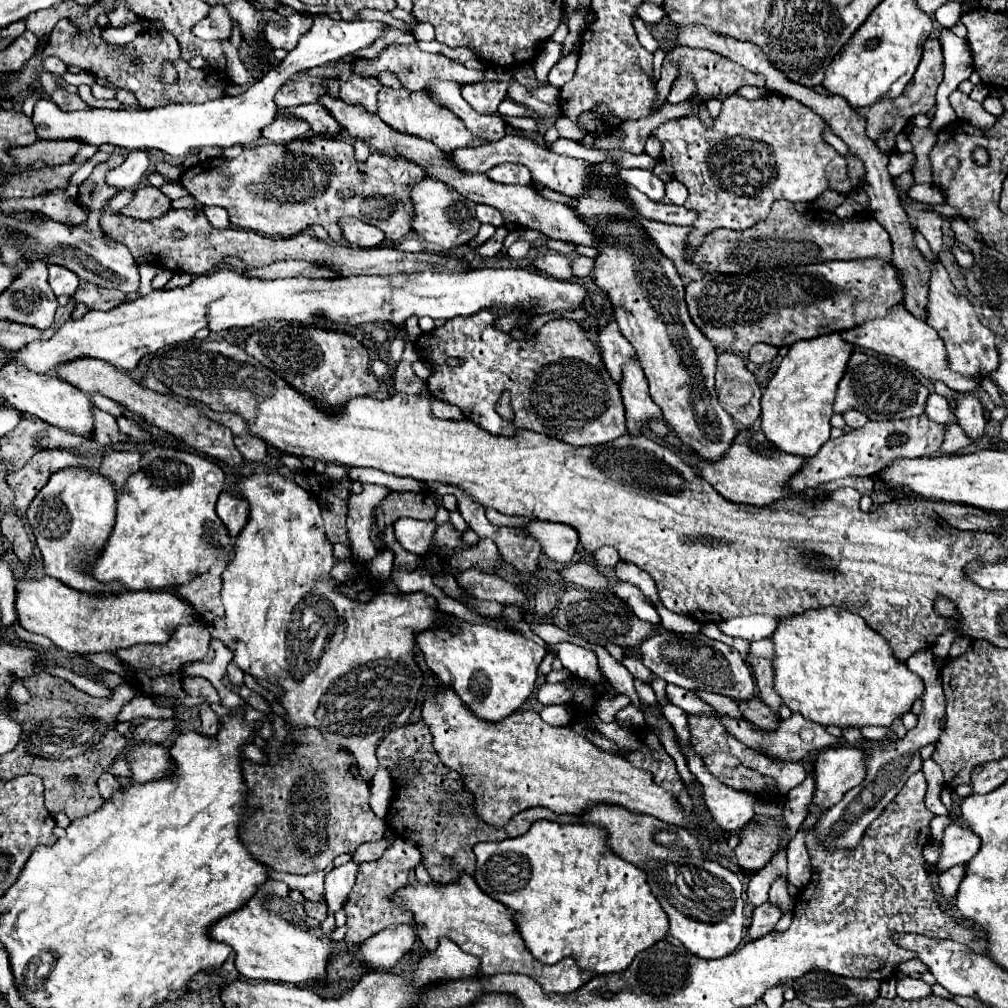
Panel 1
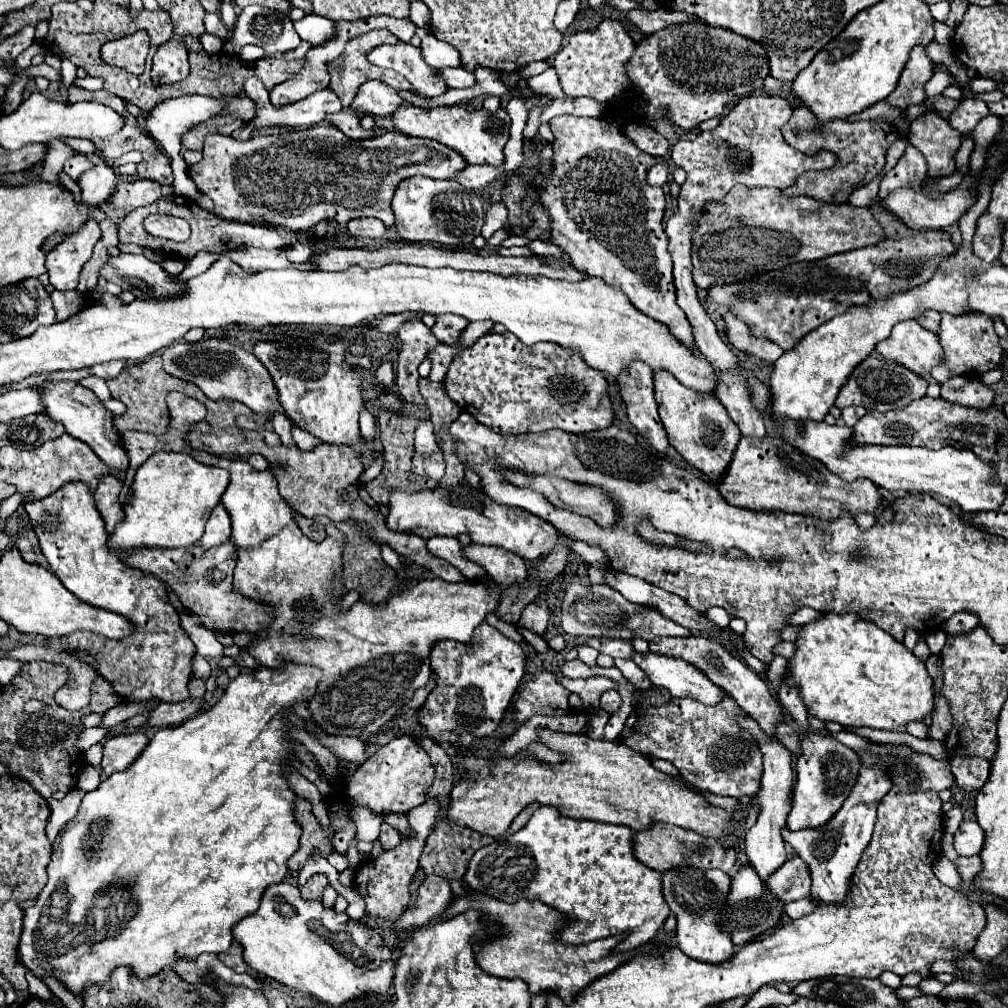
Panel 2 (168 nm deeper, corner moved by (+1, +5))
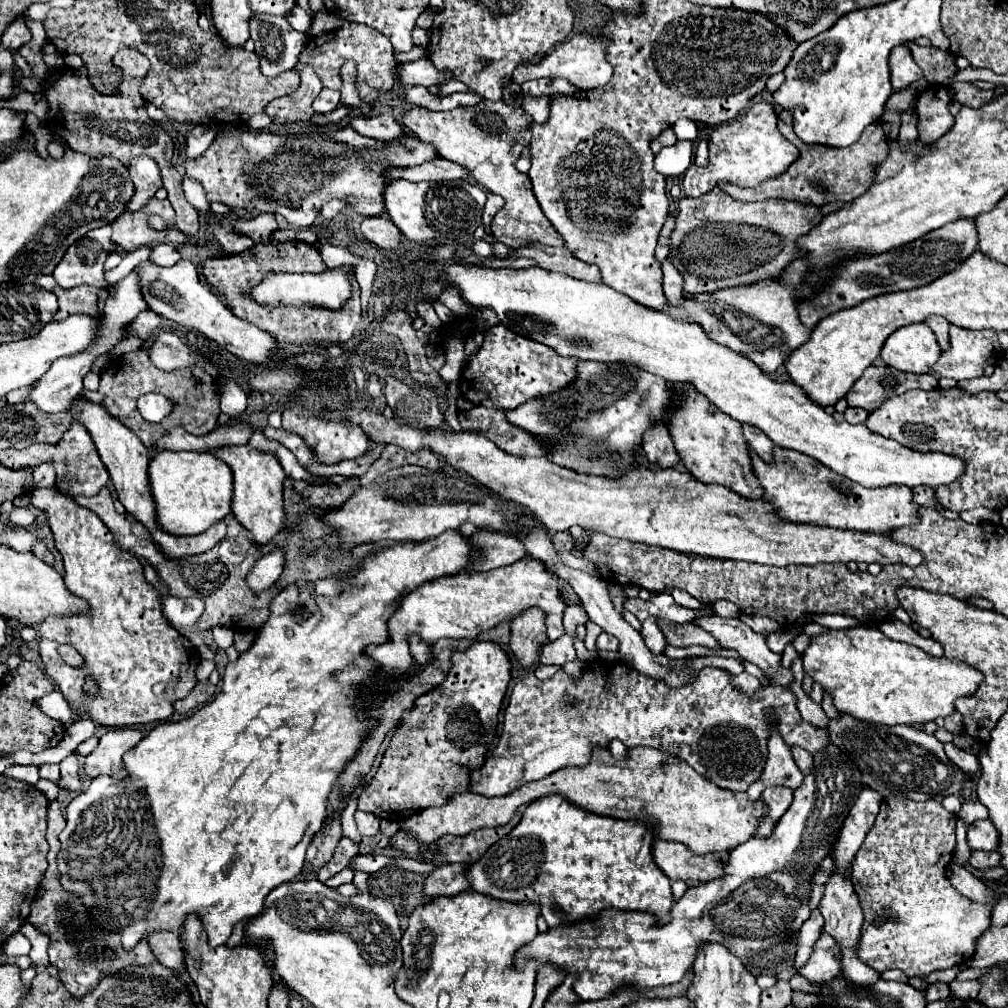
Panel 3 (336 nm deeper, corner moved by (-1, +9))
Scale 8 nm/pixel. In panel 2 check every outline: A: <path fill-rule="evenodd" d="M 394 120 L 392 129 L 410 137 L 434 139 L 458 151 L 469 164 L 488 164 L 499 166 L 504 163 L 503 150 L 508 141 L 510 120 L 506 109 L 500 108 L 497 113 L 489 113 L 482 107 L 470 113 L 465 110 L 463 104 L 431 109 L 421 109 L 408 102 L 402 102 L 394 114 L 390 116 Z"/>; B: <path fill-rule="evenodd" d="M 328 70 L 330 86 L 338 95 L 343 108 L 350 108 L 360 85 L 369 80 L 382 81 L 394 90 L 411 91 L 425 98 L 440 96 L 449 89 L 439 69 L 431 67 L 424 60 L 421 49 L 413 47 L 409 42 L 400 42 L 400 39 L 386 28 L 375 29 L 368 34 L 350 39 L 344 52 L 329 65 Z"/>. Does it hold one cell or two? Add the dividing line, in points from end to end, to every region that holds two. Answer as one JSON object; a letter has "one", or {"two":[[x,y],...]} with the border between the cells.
{"A":"one","B":{"two":[[399,42],[374,48],[367,58],[378,66],[393,69],[401,74],[413,91]]}}

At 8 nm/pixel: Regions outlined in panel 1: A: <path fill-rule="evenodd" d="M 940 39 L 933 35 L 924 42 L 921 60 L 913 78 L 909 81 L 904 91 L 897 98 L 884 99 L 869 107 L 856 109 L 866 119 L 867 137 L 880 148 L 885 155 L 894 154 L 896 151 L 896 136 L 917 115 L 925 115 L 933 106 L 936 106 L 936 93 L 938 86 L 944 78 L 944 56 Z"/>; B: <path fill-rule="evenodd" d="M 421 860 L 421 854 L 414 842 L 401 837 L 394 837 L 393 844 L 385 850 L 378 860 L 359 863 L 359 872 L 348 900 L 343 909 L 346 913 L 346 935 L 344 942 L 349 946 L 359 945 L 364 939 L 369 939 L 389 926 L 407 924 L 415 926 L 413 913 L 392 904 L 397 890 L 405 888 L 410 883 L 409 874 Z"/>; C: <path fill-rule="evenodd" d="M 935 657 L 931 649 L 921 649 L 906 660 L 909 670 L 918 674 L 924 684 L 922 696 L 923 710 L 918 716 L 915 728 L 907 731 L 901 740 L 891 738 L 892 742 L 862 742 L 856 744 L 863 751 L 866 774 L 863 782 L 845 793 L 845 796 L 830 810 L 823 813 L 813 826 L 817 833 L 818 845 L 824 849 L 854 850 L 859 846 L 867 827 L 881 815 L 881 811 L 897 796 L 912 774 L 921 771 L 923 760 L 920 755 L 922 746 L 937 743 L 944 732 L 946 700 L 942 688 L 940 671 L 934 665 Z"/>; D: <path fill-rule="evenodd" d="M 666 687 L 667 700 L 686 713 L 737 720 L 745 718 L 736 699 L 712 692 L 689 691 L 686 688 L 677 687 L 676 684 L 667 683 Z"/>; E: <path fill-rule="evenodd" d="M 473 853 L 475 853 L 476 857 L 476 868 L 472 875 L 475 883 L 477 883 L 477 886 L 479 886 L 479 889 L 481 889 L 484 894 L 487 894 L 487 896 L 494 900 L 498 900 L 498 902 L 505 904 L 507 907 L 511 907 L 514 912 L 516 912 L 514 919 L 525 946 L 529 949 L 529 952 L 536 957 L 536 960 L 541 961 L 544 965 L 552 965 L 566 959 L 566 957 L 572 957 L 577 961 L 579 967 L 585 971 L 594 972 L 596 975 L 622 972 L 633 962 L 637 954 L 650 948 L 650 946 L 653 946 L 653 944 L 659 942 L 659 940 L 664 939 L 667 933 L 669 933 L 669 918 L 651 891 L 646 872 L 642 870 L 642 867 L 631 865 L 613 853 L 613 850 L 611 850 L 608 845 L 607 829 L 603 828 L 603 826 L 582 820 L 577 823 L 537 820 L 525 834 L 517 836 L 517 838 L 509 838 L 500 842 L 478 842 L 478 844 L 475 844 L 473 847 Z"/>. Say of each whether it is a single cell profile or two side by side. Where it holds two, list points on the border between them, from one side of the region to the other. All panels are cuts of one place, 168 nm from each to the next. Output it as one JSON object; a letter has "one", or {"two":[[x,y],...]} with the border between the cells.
{"A":"one","B":"one","C":"one","D":{"two":[[694,691],[706,703],[717,716]]},"E":"one"}

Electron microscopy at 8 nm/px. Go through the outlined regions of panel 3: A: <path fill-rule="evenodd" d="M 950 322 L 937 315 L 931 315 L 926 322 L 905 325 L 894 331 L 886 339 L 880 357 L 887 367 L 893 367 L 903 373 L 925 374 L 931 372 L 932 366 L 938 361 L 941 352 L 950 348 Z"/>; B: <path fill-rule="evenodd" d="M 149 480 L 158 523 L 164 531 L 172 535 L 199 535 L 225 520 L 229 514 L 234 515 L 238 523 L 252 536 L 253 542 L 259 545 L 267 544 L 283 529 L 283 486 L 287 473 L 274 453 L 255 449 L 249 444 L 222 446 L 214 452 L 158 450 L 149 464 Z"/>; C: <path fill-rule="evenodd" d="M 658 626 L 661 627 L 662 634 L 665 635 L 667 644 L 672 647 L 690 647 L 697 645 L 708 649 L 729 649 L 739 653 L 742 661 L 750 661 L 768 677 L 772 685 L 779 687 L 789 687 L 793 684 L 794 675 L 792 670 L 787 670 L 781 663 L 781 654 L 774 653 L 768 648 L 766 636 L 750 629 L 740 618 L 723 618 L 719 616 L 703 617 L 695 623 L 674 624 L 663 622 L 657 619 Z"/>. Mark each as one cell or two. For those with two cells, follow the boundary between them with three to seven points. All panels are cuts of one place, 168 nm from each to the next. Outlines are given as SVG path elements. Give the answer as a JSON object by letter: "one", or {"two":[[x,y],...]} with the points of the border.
{"A":{"two":[[925,322],[931,329],[941,351]]},"B":{"two":[[212,452],[231,470],[233,486],[230,505],[231,513]]},"C":{"two":[[694,623],[704,628],[721,646]]}}

